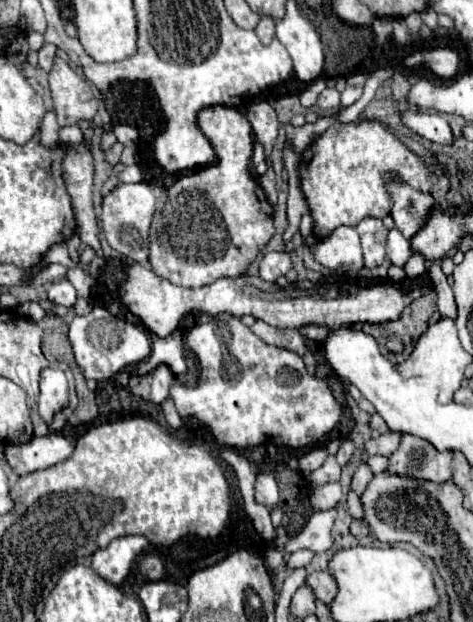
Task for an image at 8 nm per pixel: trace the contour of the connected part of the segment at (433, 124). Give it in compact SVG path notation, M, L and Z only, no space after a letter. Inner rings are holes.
M407 112L403 115L402 122L405 126L409 126L411 130L415 130L417 134L431 140L431 142L453 144L453 140L455 140L447 120L441 114Z

